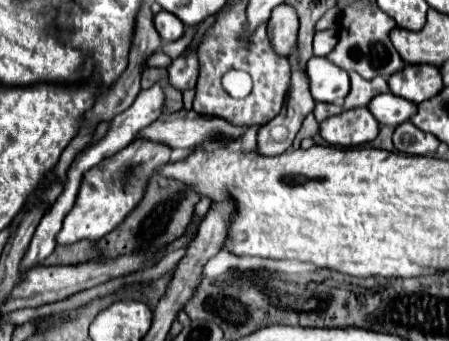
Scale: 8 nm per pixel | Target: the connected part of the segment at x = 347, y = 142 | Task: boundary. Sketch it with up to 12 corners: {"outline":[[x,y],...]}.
{"outline":[[366,107],[320,123],[326,143],[360,147],[378,135]]}

